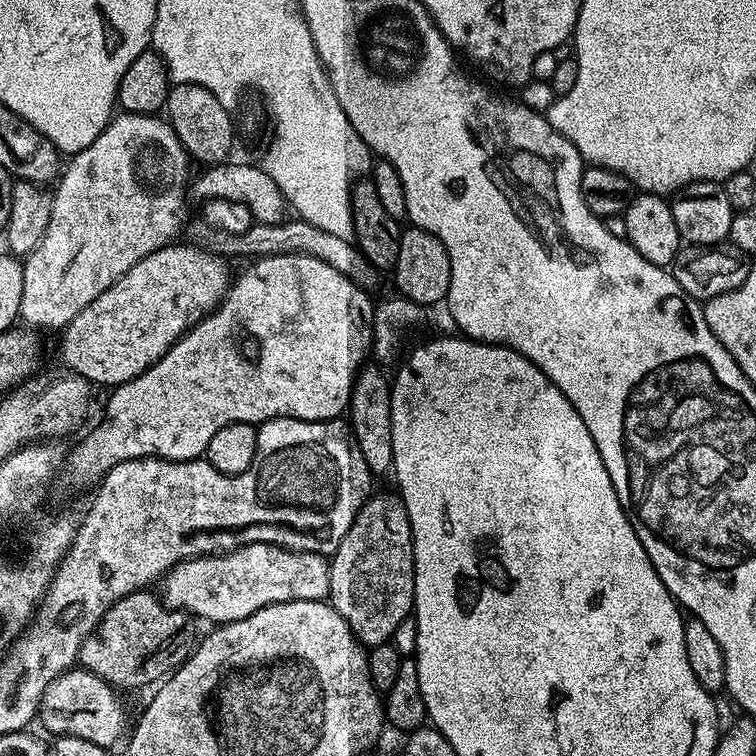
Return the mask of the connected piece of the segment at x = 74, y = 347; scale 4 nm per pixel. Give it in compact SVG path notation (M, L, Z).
M180 243L167 244L164 248L154 250L154 254L142 258L142 262L130 266L130 270L126 270L126 274L122 274L116 284L111 284L101 296L90 302L90 306L86 306L86 310L82 310L66 325L63 333L64 360L71 371L82 374L96 386L130 382L151 364L161 360L188 329L200 323L228 295L229 261L220 253L209 251L195 243Z

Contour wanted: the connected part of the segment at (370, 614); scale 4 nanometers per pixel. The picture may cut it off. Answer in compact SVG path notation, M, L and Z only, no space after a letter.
M369 495L352 519L350 530L342 538L342 542L331 553L328 569L330 570L330 590L327 599L332 608L342 614L342 618L350 626L356 639L365 646L386 644L392 635L402 626L402 622L413 611L414 598L414 550L412 549L412 527L406 514L406 506L399 495Z

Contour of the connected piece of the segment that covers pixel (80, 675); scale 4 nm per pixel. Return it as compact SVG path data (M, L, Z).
M73 666L54 677L46 686L40 699L39 723L44 723L50 731L56 732L57 737L73 736L111 749L124 728L124 712L115 695L117 693L112 685L102 678L85 668Z

